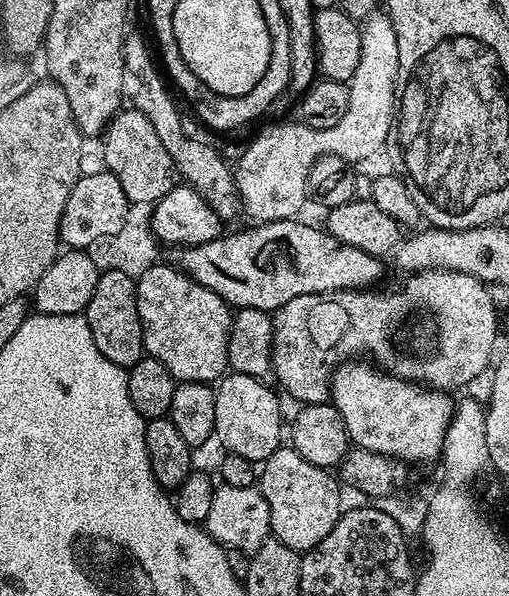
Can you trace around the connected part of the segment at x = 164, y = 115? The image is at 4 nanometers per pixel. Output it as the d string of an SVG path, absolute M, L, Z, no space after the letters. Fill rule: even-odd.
M129 31L124 37L122 46L122 88L124 100L135 111L143 114L150 122L162 141L162 146L170 154L172 164L177 168L179 177L203 198L205 202L220 217L221 221L228 222L243 211L243 204L237 193L233 169L226 164L215 148L198 139L189 138L178 108L172 98L173 93L165 82L161 71L158 69L158 60L148 49L144 36L140 32ZM157 68L157 70L156 70ZM172 95L172 96L171 96ZM185 179L185 180L184 180Z

